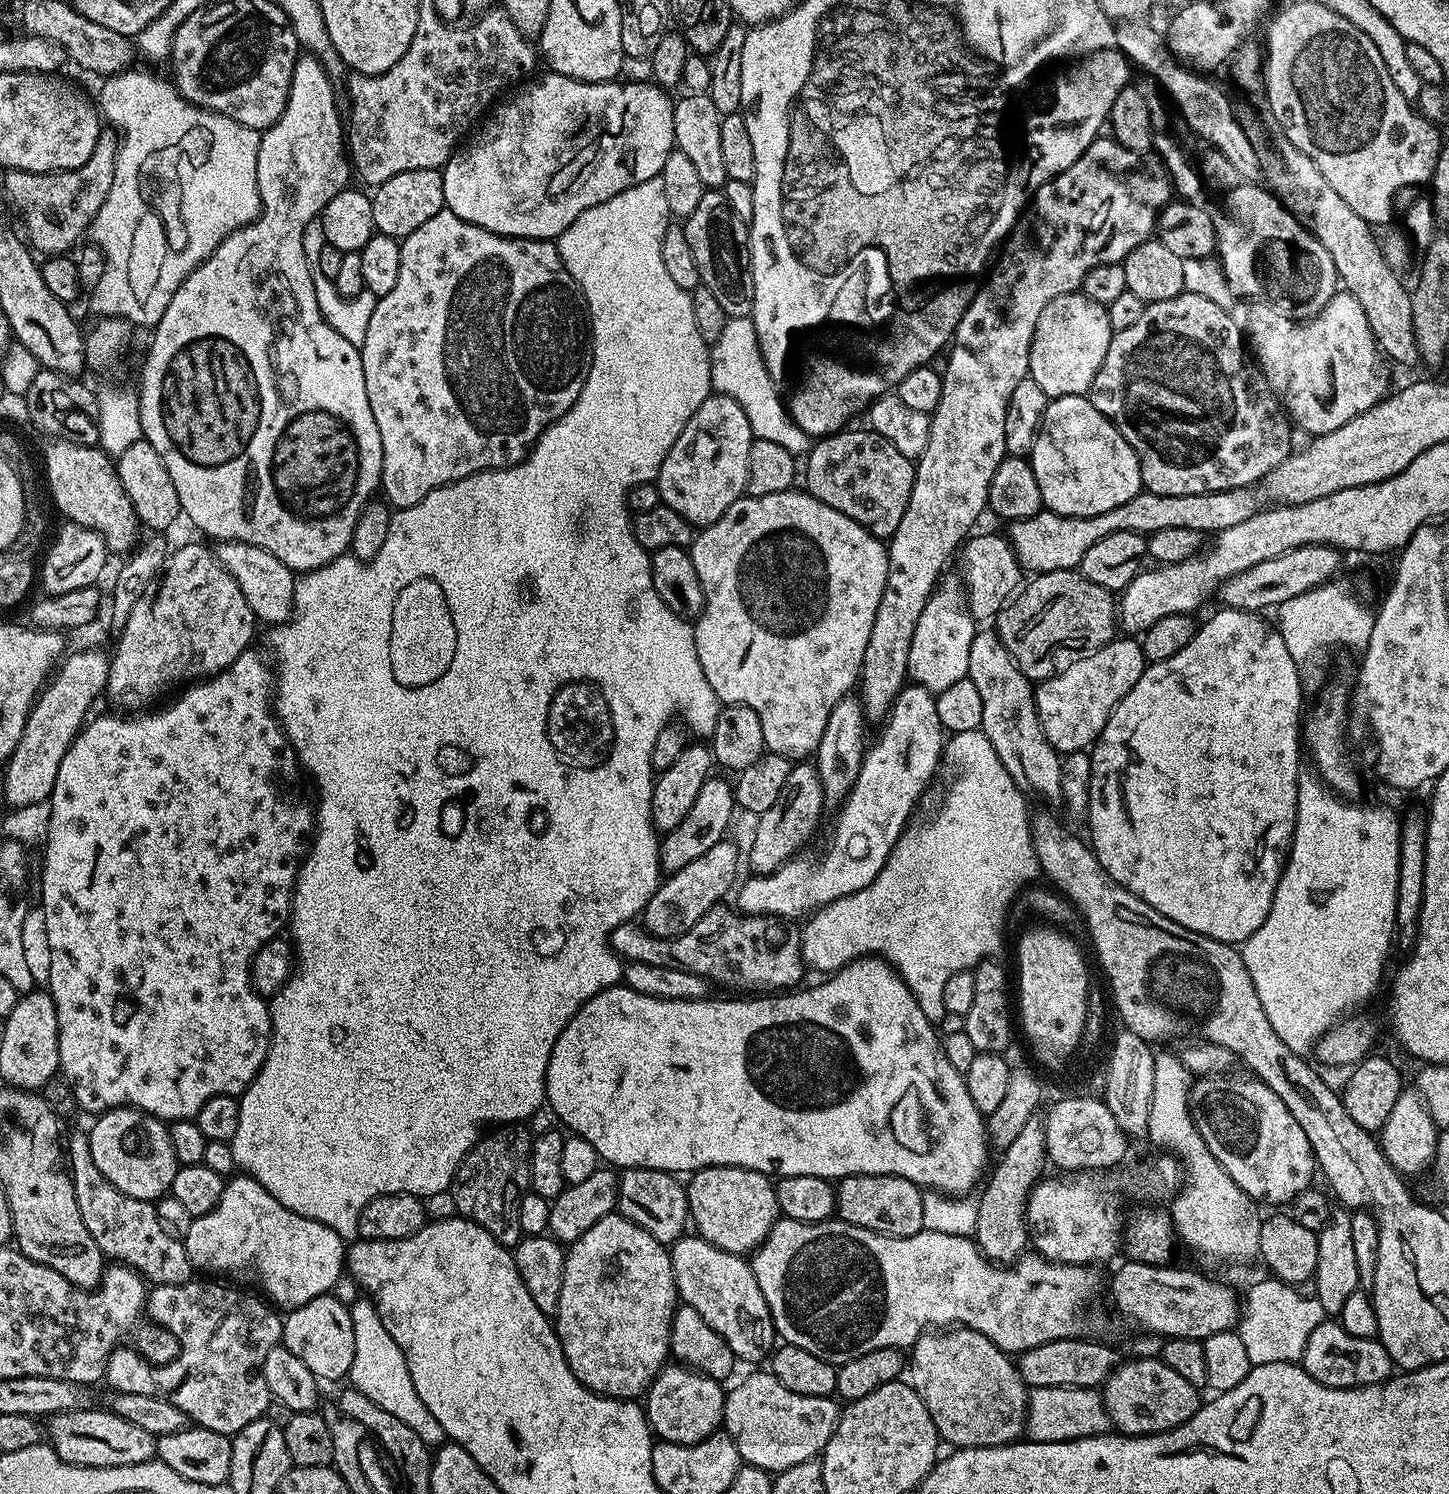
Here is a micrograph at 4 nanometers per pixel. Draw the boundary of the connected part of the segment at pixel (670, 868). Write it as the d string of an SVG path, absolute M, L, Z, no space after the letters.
M717 774L709 775L708 781L698 790L698 798L694 798L694 806L690 806L690 814L674 826L672 832L663 833L660 840L660 867L671 874L682 870L682 866L694 862L706 850L718 846L718 842L729 835L728 827L732 824L732 812L737 811L736 794L731 783L728 784Z

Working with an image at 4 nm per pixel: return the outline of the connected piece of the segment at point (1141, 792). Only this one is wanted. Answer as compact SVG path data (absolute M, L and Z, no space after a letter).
M1221 607L1219 611L1214 613L1204 625L1201 623L1186 646L1182 646L1172 657L1156 663L1149 663L1145 667L1142 678L1138 678L1138 682L1134 682L1130 694L1126 694L1126 698L1122 698L1122 702L1118 702L1118 706L1114 706L1114 710L1102 730L1102 734L1096 739L1096 743L1090 749L1092 777L1090 778L1090 786L1088 787L1089 798L1086 821L1088 820L1088 832L1092 835L1092 840L1090 839L1092 852L1098 858L1098 862L1102 862L1106 874L1110 874L1110 878L1114 882L1118 882L1126 890L1130 890L1130 894L1142 898L1142 902L1146 902L1146 906L1154 906L1154 910L1158 910L1158 914L1170 918L1170 922L1178 922L1178 926L1186 926L1186 930L1194 930L1206 938L1214 938L1223 944L1240 946L1243 945L1245 940L1250 938L1250 934L1254 934L1254 930L1258 930L1258 926L1262 926L1262 922L1266 922L1266 914L1270 914L1271 903L1274 902L1275 888L1278 886L1279 878L1283 874L1284 865L1292 846L1292 835L1296 829L1298 778L1302 771L1302 765L1300 765L1300 752L1302 756L1302 712L1300 716L1300 696L1302 697L1302 689L1300 687L1300 675L1294 666L1294 658L1290 658L1290 650L1286 650L1286 642L1282 642L1282 634L1275 626L1269 623L1269 621L1267 624L1263 620L1265 618L1263 615L1254 612L1243 612L1242 610L1234 610L1233 608L1226 607Z

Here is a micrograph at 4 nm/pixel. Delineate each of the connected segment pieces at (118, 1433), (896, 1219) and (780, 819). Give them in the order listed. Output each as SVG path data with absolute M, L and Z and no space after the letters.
M95 1406L76 1408L72 1412L59 1412L57 1416L47 1417L46 1436L62 1462L83 1468L134 1466L156 1456L157 1437L146 1434L142 1426L126 1422L126 1418L111 1410L104 1409L103 1412Z
M843 1176L835 1185L836 1210L847 1224L862 1226L883 1236L913 1236L925 1231L922 1220L924 1192L919 1184L897 1176Z
M793 763L786 783L782 786L782 794L778 794L778 802L774 802L774 806L770 806L770 810L763 812L755 821L756 833L752 836L752 849L746 852L747 867L749 864L753 873L762 876L781 868L815 834L823 810L826 810L824 791L815 763Z

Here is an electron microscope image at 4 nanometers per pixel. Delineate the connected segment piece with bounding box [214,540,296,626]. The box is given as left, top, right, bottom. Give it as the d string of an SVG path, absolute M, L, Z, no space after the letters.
M226 540L215 545L216 560L238 582L238 590L250 602L250 610L261 625L284 624L292 617L296 576L291 568L278 562L274 554L246 542Z

